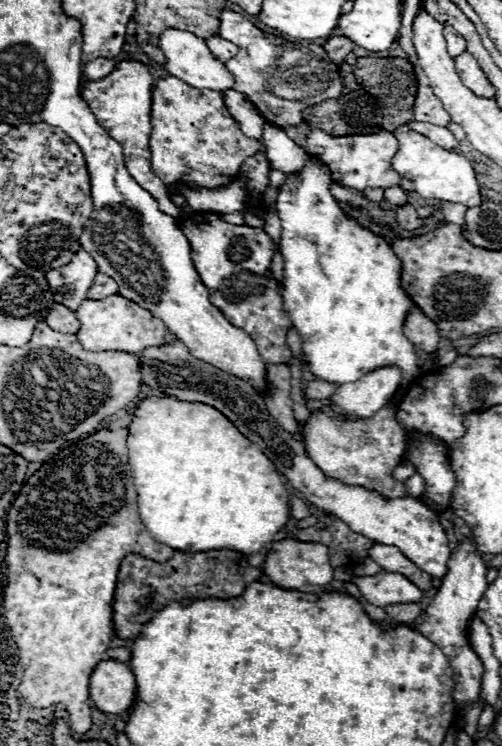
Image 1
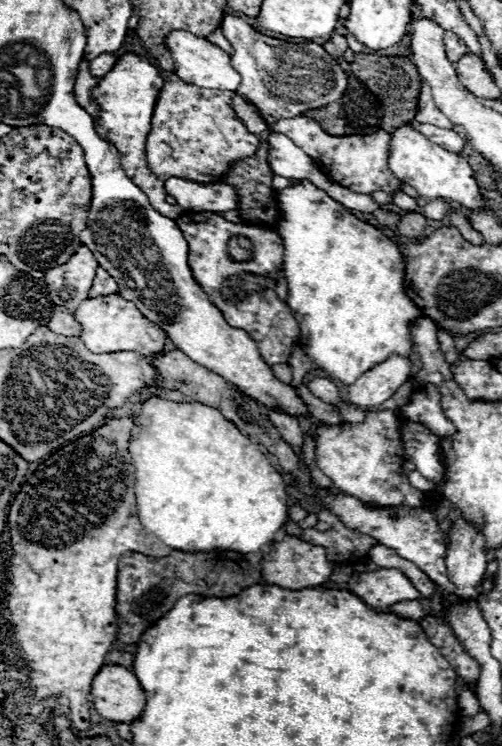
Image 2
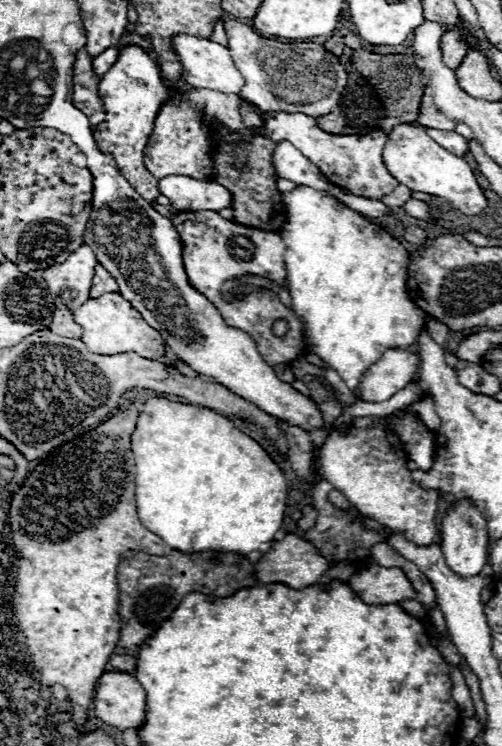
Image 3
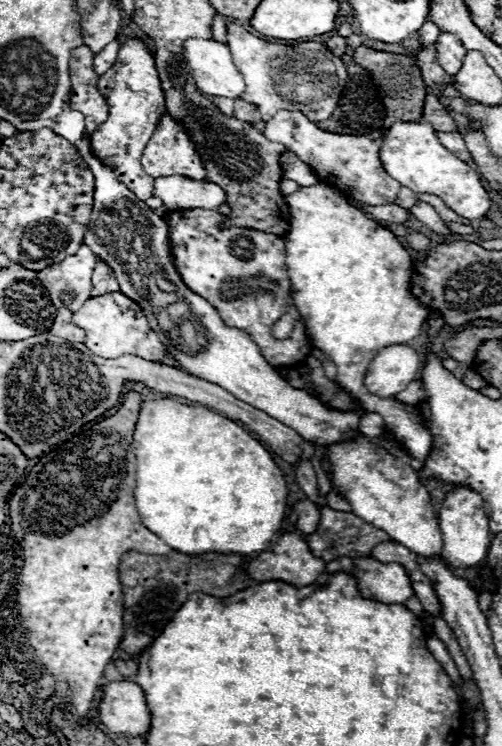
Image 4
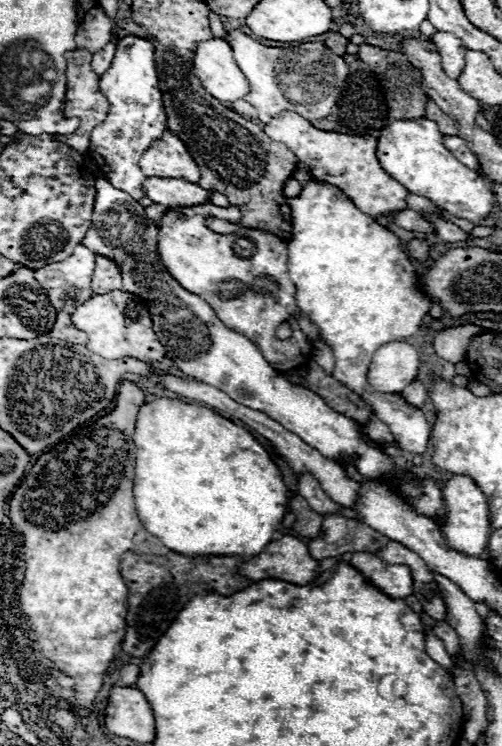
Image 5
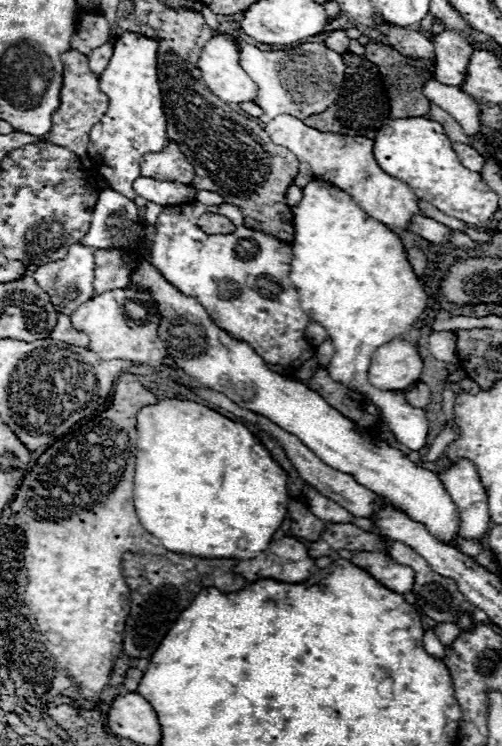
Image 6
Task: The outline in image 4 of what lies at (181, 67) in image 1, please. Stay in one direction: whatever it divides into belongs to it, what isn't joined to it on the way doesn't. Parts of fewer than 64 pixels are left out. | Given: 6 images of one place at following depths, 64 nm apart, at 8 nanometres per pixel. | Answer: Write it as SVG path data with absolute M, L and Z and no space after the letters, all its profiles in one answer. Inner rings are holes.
M192 38L184 44L188 66L192 68L196 86L210 96L240 98L246 90L246 82L238 68L232 64L232 56L226 44L216 40Z

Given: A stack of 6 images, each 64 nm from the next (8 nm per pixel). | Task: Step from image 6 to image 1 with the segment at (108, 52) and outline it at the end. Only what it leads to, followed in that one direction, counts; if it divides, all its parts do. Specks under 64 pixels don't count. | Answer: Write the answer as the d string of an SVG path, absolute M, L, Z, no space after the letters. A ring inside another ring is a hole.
M96 58L94 62L88 62L84 64L84 74L90 78L90 80L100 80L104 76L108 76L112 70L114 70L114 60L110 58Z

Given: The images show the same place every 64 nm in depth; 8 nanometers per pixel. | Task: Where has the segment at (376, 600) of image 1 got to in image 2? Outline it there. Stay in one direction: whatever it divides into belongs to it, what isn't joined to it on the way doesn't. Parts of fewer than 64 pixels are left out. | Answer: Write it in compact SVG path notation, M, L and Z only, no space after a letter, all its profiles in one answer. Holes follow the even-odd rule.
M378 568L360 572L348 580L348 588L368 606L382 608L402 600L418 600L418 590L398 569Z

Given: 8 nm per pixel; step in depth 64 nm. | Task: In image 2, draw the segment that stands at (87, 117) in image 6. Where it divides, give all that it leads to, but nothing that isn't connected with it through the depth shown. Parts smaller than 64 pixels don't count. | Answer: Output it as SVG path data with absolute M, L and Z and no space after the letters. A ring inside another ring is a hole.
M80 60L80 70L78 70L78 76L76 76L76 84L74 84L74 96L76 96L76 102L94 120L98 120L98 112L100 112L100 106L92 100L92 90L96 88L96 84L98 84L98 78L94 78L90 74L88 60Z

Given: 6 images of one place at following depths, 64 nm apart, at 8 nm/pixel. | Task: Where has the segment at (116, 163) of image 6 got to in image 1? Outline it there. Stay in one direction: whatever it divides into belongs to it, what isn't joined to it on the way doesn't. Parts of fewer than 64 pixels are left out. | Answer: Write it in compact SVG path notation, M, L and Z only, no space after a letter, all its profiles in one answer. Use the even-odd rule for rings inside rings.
M122 60L116 64L116 68L108 74L108 78L102 78L102 82L86 84L82 96L94 110L94 116L98 118L98 124L114 138L122 150L124 150L124 164L130 172L130 176L154 198L158 200L158 208L174 218L182 216L182 208L170 202L170 190L168 186L154 176L150 170L150 112L152 112L152 88L156 78L152 76L150 68L136 60Z

